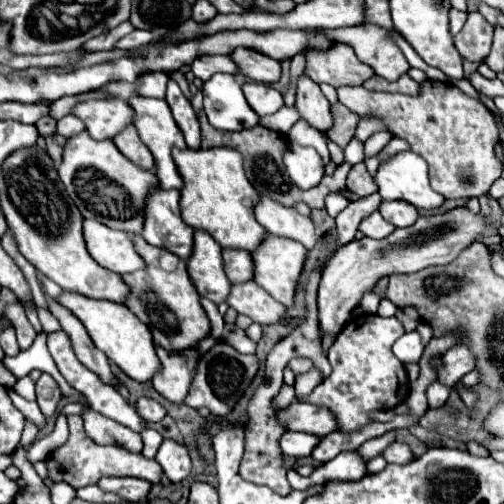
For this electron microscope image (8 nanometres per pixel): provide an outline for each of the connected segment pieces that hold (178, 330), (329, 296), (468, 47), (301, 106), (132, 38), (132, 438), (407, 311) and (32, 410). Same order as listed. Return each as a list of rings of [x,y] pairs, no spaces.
[[[140,234],[132,236],[132,242],[136,252],[144,258],[146,268],[120,276],[122,282],[126,282],[126,286],[130,288],[124,304],[150,328],[152,340],[158,346],[170,352],[196,348],[196,344],[210,334],[210,320],[200,304],[200,296],[194,284],[188,278],[186,262],[166,250],[158,250],[156,246],[146,244]]]
[[[456,208],[442,216],[420,216],[410,228],[396,228],[390,238],[362,238],[338,248],[328,260],[318,288],[320,334],[336,336],[352,318],[352,310],[360,304],[362,294],[374,288],[382,276],[396,272],[418,272],[436,264],[450,264],[464,248],[478,240],[486,228],[488,224],[482,214],[472,214],[468,208]]]
[[[470,12],[464,28],[454,36],[454,46],[462,58],[470,62],[484,62],[492,46],[494,26],[486,22],[480,12]]]
[[[306,74],[298,80],[298,94],[296,94],[296,110],[308,126],[316,128],[318,132],[326,134],[332,128],[332,114],[330,114],[330,102],[320,92],[320,86],[316,82],[310,82]]]
[[[134,30],[132,34],[128,34],[126,38],[118,40],[114,44],[114,50],[136,50],[142,46],[148,46],[154,40],[154,36],[148,30]]]
[[[86,408],[82,412],[84,418],[84,430],[96,444],[112,444],[122,446],[128,452],[142,452],[142,440],[138,432],[132,432],[130,428],[118,424],[112,418],[102,416],[100,412]]]
[[[398,308],[396,316],[402,322],[402,326],[406,326],[406,332],[412,332],[420,324],[420,316],[414,308]]]
[[[8,390],[8,396],[10,396],[10,400],[14,402],[14,406],[28,418],[28,420],[34,420],[40,428],[46,424],[46,418],[40,414],[40,408],[38,408],[38,404],[36,402],[28,402],[28,400],[24,400],[20,394],[16,394],[14,390]]]

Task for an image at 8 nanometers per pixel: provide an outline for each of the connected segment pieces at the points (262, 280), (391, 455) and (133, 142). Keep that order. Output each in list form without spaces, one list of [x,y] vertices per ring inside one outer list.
[[[266,234],[266,238],[258,244],[258,250],[252,250],[252,262],[254,262],[254,278],[252,280],[258,286],[262,286],[272,298],[282,302],[284,306],[290,306],[294,300],[298,276],[304,266],[304,258],[306,258],[306,248],[300,242]]]
[[[392,442],[382,452],[382,456],[388,464],[408,464],[408,462],[412,462],[412,452],[410,452],[408,444],[404,444],[404,442]]]
[[[126,126],[122,132],[118,132],[114,138],[114,144],[116,148],[126,156],[130,158],[134,164],[142,166],[144,170],[152,170],[154,168],[154,158],[152,158],[152,152],[146,148],[146,144],[140,140],[138,132],[134,130],[134,126]]]

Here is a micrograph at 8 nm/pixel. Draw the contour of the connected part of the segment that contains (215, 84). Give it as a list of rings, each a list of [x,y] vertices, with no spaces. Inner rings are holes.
[[[216,74],[204,82],[204,112],[218,130],[246,130],[258,124],[258,116],[248,106],[240,82],[232,74]]]

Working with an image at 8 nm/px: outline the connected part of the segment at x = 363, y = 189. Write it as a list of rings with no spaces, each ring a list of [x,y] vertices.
[[[360,162],[360,164],[352,166],[352,170],[350,170],[350,174],[348,174],[346,184],[348,184],[348,190],[350,190],[352,194],[360,196],[360,198],[362,198],[362,196],[370,196],[370,194],[378,192],[378,186],[374,184],[374,178],[368,174],[368,170],[366,170],[366,164],[364,164],[364,162]]]

